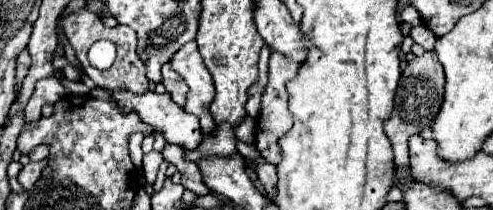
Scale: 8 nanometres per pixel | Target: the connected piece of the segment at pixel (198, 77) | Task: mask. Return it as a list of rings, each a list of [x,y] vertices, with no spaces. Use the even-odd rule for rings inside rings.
[[[187,42],[179,54],[171,58],[171,66],[175,68],[177,74],[181,74],[189,86],[187,92],[187,102],[185,102],[185,112],[199,116],[201,120],[201,130],[203,134],[211,134],[215,128],[215,120],[209,112],[209,106],[215,96],[215,86],[213,78],[203,64],[203,58],[197,50],[195,42]]]

